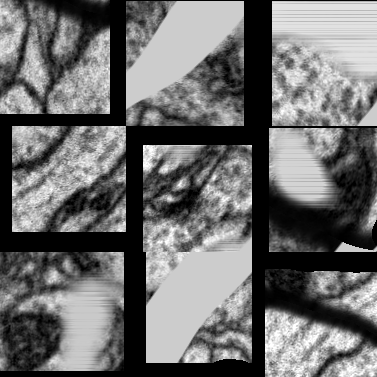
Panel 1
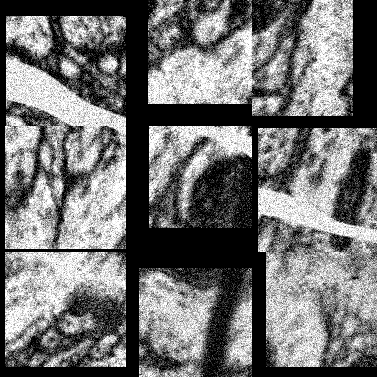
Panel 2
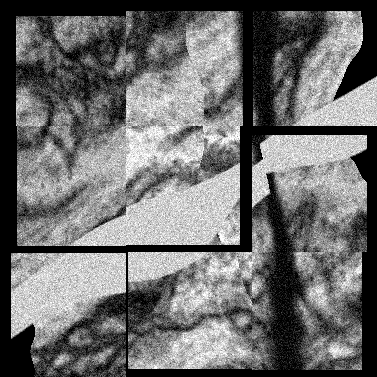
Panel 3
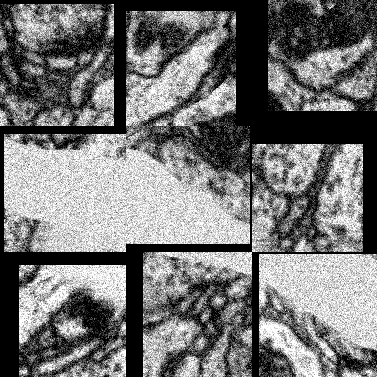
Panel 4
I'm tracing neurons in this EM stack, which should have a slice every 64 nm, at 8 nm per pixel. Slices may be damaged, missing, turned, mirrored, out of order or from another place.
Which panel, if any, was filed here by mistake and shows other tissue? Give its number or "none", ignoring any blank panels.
none

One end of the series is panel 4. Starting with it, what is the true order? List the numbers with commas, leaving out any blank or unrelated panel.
4, 2, 3, 1

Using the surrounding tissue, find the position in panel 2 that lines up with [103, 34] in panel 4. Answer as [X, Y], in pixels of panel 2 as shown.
[161, 6]

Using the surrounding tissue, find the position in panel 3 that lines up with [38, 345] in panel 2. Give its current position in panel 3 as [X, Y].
[63, 343]

